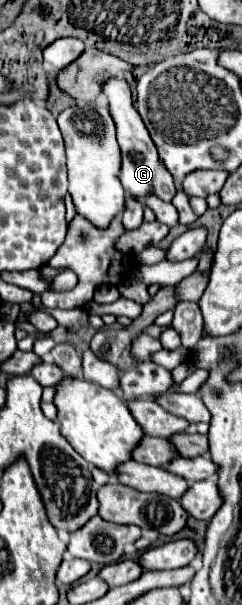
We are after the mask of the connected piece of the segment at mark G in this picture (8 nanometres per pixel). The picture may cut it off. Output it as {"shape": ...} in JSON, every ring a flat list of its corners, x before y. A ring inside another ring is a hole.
{"shape":[[114,77,104,85,102,93,108,97,110,115,114,117,116,131,118,131,118,143,122,149,122,177,120,177,120,181,122,181,126,195,130,195,136,201,144,201,148,195,156,195,162,201,170,201,176,193,174,179,168,173,162,159,158,157,156,147,148,135,148,129,144,127,138,111,132,105,132,93,130,93,128,83,124,79]]}

